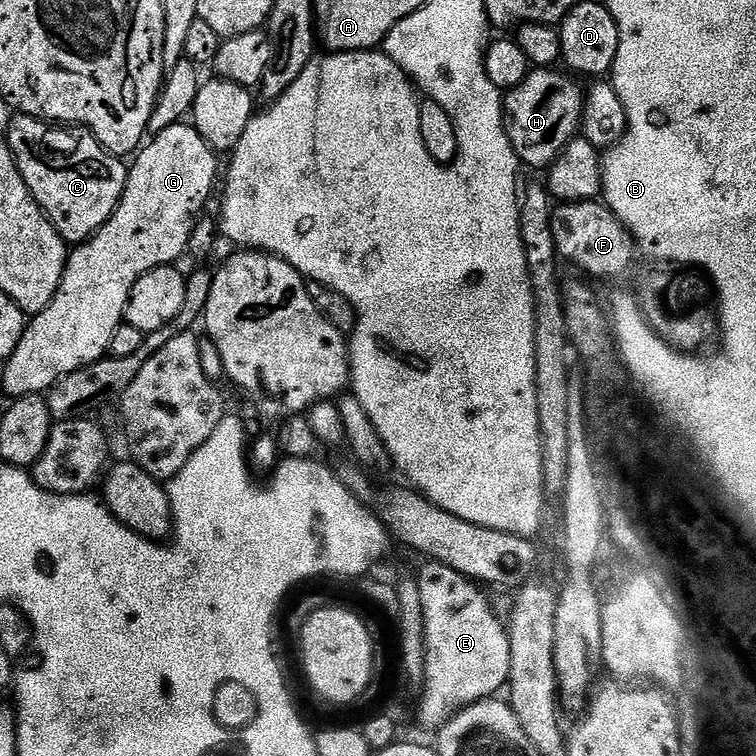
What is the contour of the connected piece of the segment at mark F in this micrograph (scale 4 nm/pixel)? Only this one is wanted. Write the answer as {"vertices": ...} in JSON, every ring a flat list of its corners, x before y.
{"vertices":[[583,200,577,204,561,203,552,214,552,229,554,230,554,242,556,251,561,261,569,260,577,264,584,272,597,276,600,280,612,280,620,276,632,264,632,259,638,256,635,240,628,234,628,229,615,214,610,211,607,204,596,200]]}

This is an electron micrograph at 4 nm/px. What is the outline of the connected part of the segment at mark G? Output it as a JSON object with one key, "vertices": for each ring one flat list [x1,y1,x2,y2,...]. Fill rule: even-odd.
{"vertices":[[188,122,166,126,166,130,155,133,135,153,128,169,124,193,114,214,92,237,71,249,50,306,27,321,14,354,3,365,4,392,8,398,47,393,66,374,74,374,74,370,108,356,110,338,114,338,114,330,124,323,124,311,134,282,150,270,175,265,176,259,187,253,190,234,200,217,205,215,207,208,204,207,216,184,216,159,217,153]]}

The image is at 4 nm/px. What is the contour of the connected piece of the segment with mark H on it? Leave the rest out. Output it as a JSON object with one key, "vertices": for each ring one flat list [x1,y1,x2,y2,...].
{"vertices":[[534,68,504,96,504,125,517,159,532,168,547,169,560,156,561,151,579,133,581,114,584,112,585,93,583,87,571,75,556,72,555,69]]}

